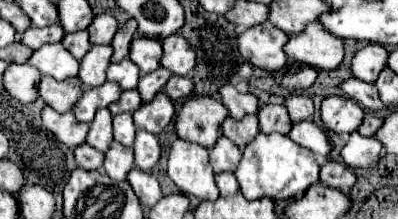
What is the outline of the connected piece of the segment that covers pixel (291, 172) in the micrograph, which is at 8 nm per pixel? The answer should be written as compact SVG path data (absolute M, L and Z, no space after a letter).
M258 133L256 141L242 149L242 159L234 175L246 199L292 199L298 193L304 193L310 185L318 183L318 171L320 167L316 165L312 151L300 147L288 135Z

